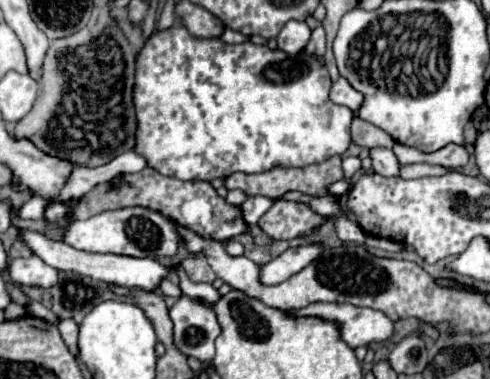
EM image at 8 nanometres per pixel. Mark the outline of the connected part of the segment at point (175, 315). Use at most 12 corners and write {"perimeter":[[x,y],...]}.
{"perimeter":[[190,297],[170,309],[174,347],[202,363],[214,359],[220,327]]}

